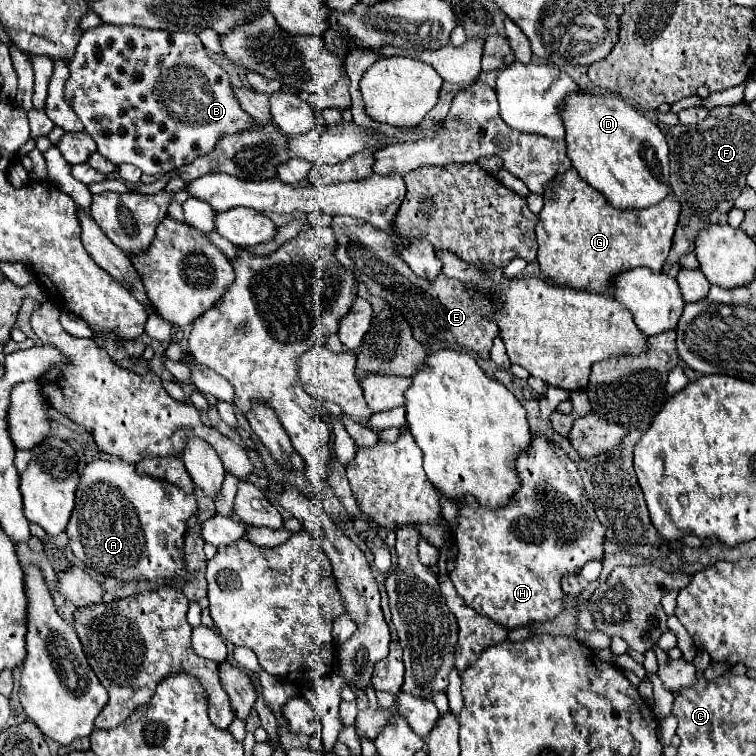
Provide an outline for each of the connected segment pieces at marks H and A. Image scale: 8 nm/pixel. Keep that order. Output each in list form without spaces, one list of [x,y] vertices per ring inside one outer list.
[[[532,437],[530,451],[526,455],[520,455],[516,471],[522,481],[522,487],[508,507],[488,511],[476,505],[472,497],[466,497],[466,503],[460,505],[458,529],[454,533],[454,541],[458,545],[458,559],[456,569],[450,573],[458,595],[470,609],[490,617],[492,621],[508,629],[554,619],[562,611],[562,575],[576,573],[586,561],[602,559],[602,543],[606,537],[606,529],[598,521],[594,505],[584,495],[582,477],[576,465],[558,445],[548,443],[542,437]]]
[[[92,461],[82,471],[80,487],[76,491],[76,507],[66,529],[68,545],[72,547],[74,557],[80,559],[86,567],[118,581],[156,581],[160,577],[184,577],[186,571],[182,563],[182,547],[186,535],[186,521],[194,513],[198,513],[194,495],[186,495],[176,485],[136,475],[132,463]]]

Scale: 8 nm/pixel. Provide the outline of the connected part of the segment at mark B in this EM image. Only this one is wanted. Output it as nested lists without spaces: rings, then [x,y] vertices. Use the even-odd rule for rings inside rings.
[[[100,25],[84,31],[68,69],[70,79],[64,95],[76,109],[86,133],[96,141],[98,151],[114,165],[132,163],[146,175],[170,173],[172,169],[192,163],[196,157],[210,153],[222,135],[232,135],[252,125],[252,119],[240,109],[232,93],[226,71],[206,53],[194,33]],[[170,71],[176,71],[172,79]]]

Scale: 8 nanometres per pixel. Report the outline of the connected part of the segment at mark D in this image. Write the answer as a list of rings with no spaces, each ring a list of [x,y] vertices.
[[[580,91],[568,97],[564,107],[568,157],[580,177],[600,191],[620,211],[658,205],[670,195],[668,143],[656,123],[640,115],[612,93],[594,95]]]

